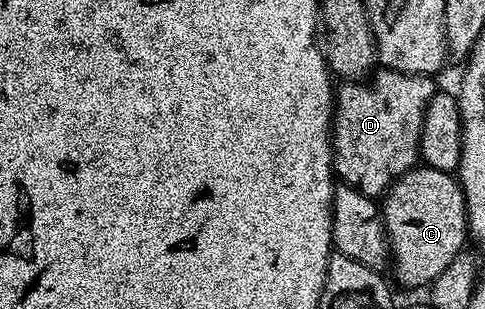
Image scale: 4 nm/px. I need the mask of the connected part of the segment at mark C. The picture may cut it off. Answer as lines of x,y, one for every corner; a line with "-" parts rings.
425,166
409,168
386,189
380,211
394,276
406,288
425,289
467,247
466,196
451,173

